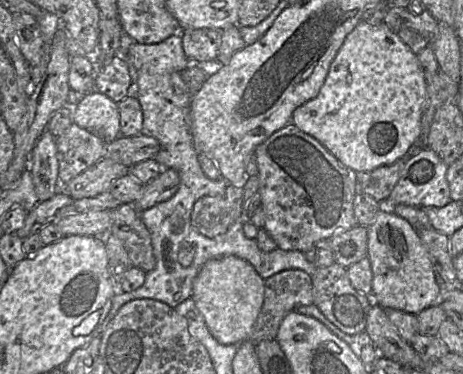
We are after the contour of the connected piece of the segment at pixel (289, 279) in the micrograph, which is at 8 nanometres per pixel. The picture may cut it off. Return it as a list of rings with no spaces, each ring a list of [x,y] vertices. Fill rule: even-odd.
[[[286,270],[265,280],[264,303],[251,329],[249,339],[254,344],[276,340],[283,319],[298,308],[314,305],[312,277],[303,270]]]

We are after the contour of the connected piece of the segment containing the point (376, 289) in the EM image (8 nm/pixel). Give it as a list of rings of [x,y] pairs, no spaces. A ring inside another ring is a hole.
[[[382,204],[373,223],[367,229],[367,257],[373,273],[371,297],[374,302],[384,309],[396,309],[415,315],[436,304],[440,287],[418,231],[389,207],[382,207]]]

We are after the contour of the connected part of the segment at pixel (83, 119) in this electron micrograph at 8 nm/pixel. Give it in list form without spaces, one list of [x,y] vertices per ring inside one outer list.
[[[93,89],[81,96],[78,104],[71,107],[73,122],[110,143],[120,137],[120,114],[117,103]]]

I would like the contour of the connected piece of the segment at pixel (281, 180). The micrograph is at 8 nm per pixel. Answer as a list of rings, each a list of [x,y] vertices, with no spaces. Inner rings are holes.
[[[293,123],[275,132],[256,147],[253,154],[258,168],[261,208],[265,214],[264,229],[286,251],[306,253],[315,243],[328,240],[337,230],[357,226],[354,215],[354,199],[358,193],[358,173],[341,164],[318,140],[301,131]]]

